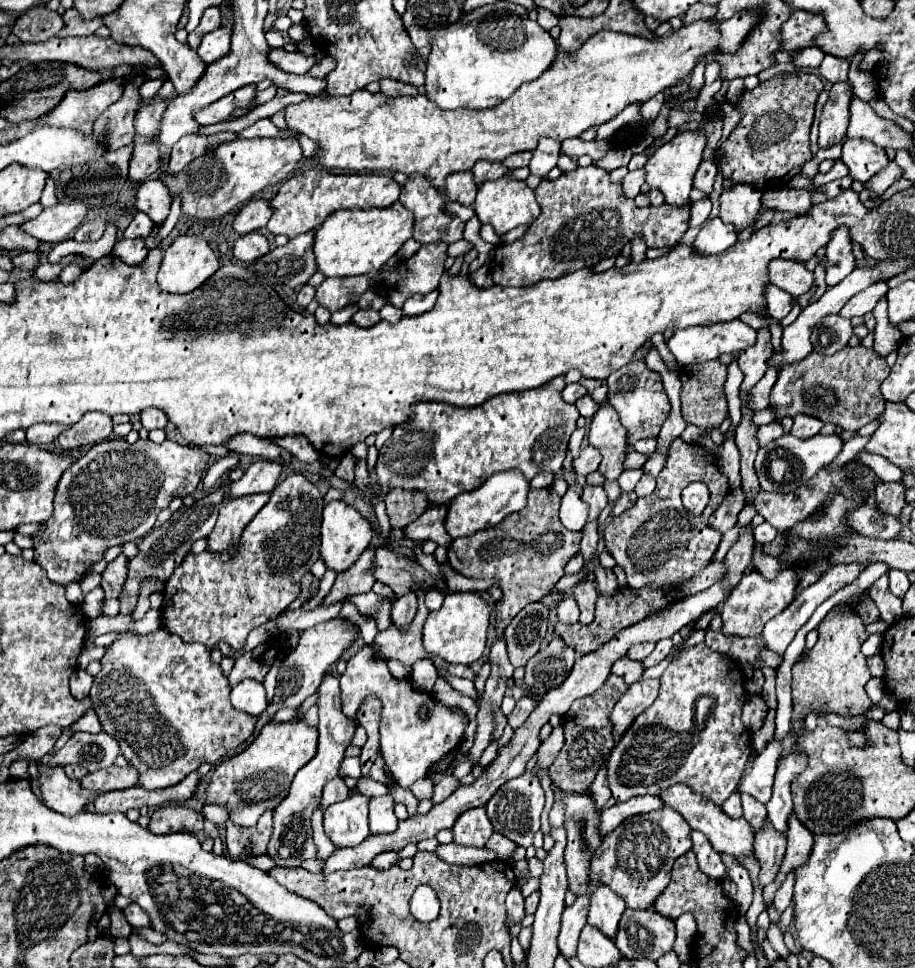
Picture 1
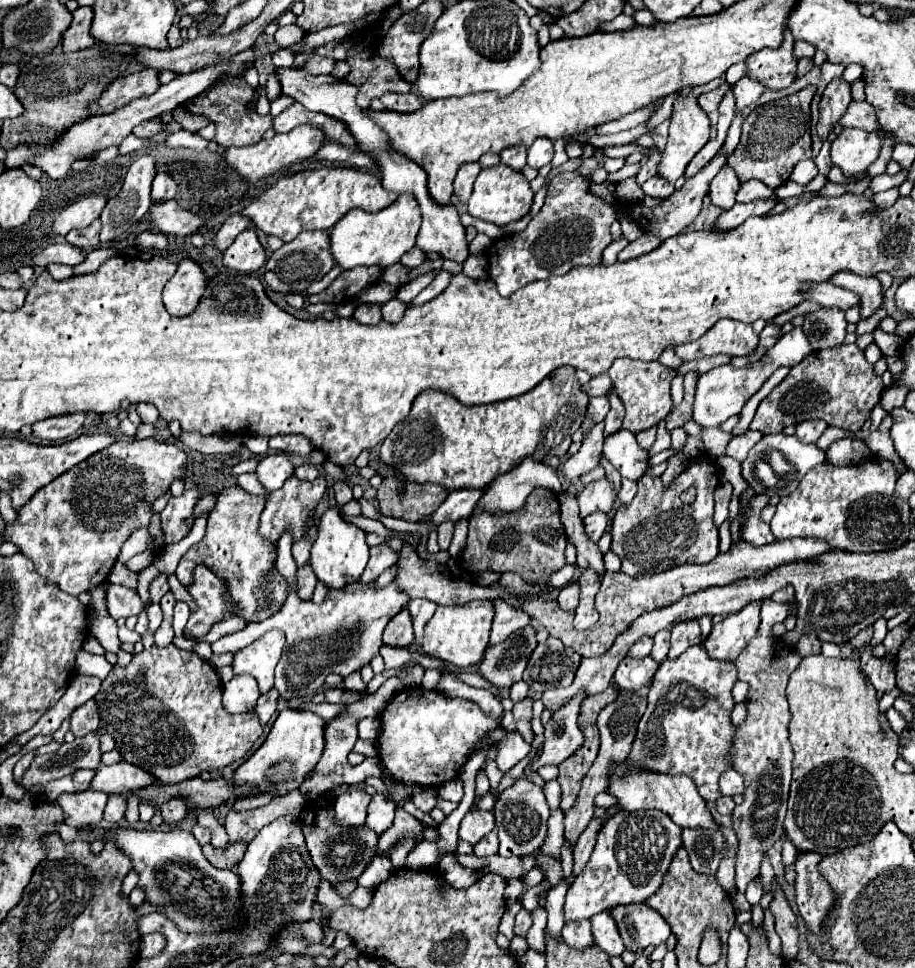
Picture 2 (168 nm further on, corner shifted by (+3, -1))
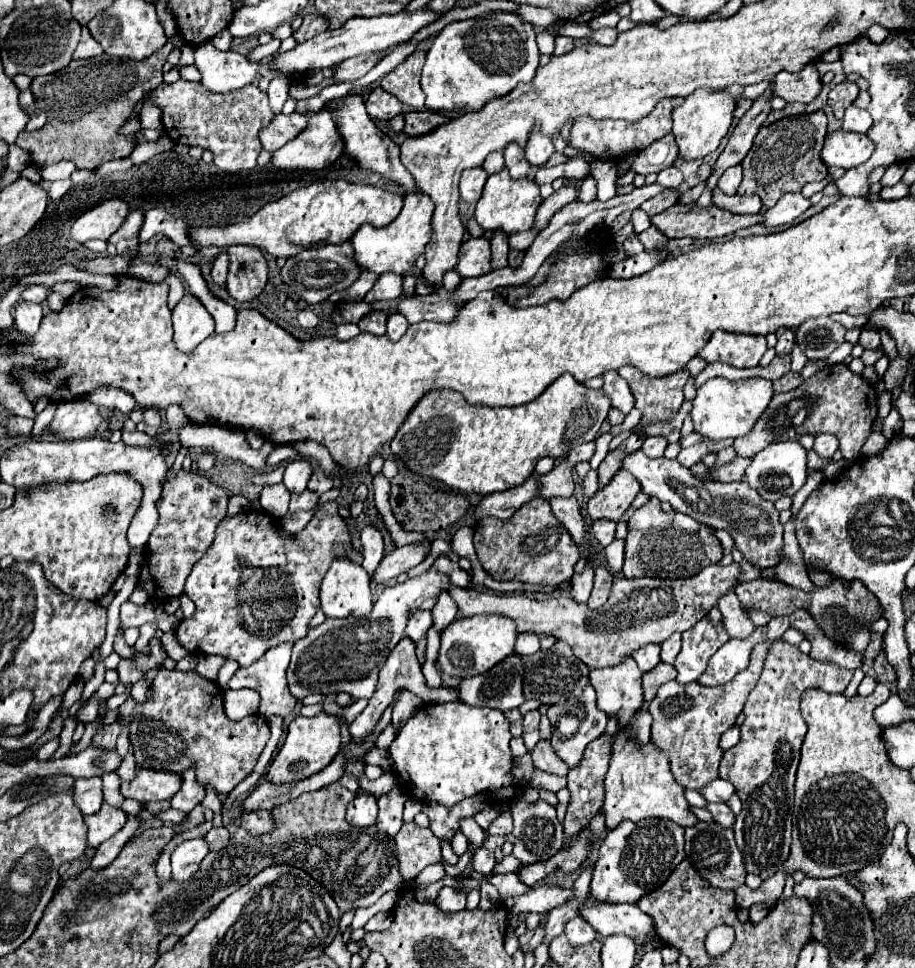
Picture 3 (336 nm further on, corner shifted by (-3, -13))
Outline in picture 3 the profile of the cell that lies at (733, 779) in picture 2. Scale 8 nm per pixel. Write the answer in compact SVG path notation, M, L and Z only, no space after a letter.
M718 778L718 780L710 782L702 790L702 796L708 802L728 802L732 798L732 794L736 794L736 788L728 780L724 780L724 778Z

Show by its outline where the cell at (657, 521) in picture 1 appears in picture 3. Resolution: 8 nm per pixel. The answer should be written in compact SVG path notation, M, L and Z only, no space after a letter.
M650 498L648 504L638 508L628 520L628 536L626 536L626 560L622 574L624 578L688 578L698 574L702 568L710 564L718 564L722 560L720 540L714 536L714 528L694 518L688 518L680 512L662 512L660 500Z

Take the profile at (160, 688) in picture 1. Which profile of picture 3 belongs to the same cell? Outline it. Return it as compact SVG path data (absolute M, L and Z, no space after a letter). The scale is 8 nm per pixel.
M158 668L150 696L144 702L136 702L128 696L128 700L118 708L120 724L130 732L128 738L136 764L174 774L194 768L198 784L228 794L254 770L256 760L270 738L270 730L266 720L260 716L240 722L228 720L222 696L224 692L216 682L202 678L194 670L182 672Z

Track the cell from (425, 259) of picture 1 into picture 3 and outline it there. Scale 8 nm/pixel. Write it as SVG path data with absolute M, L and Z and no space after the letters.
M384 272L382 274L382 294L376 292L368 292L366 294L366 302L376 302L376 300L392 300L400 296L400 276L392 274L392 272Z

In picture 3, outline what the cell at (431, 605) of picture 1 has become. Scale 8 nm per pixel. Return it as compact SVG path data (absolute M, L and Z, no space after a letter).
M424 610L422 612L414 612L410 616L408 626L406 626L406 636L410 636L414 642L420 642L432 624L434 624L432 612L424 612Z

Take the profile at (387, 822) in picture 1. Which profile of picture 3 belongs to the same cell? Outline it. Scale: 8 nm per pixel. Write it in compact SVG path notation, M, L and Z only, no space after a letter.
M396 786L390 794L378 798L378 820L376 826L382 834L388 834L394 838L398 830L402 828L402 810L404 810L406 796L404 792Z

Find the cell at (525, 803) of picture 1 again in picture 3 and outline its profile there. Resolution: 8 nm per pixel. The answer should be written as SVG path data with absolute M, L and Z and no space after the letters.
M514 800L510 804L510 814L514 818L514 850L512 854L520 860L520 864L528 866L534 862L542 862L552 858L564 844L564 832L562 832L562 824L556 818L556 810L554 806L550 806L544 800L536 800L532 804L522 802L522 800Z

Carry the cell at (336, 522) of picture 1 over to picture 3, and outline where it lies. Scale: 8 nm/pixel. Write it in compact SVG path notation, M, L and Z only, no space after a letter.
M336 556L320 586L322 610L328 618L360 616L372 610L370 574L346 556Z

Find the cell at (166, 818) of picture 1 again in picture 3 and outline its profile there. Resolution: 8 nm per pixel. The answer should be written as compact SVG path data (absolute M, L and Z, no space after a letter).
M186 770L184 776L182 776L182 786L174 794L170 804L172 804L174 810L180 810L180 812L188 814L202 798L204 798L204 788L196 782L194 770Z

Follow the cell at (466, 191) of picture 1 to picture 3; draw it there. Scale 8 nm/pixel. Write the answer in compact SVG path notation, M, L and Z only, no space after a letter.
M470 168L462 172L460 178L460 198L464 202L478 202L488 174L482 168Z

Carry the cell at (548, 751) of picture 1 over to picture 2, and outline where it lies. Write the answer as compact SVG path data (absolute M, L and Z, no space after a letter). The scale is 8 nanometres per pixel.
M580 690L576 698L572 698L562 708L552 712L550 722L544 726L544 736L546 736L544 750L540 758L532 764L532 770L538 770L544 764L560 764L582 746L584 736L578 728L578 714L584 698L586 692Z

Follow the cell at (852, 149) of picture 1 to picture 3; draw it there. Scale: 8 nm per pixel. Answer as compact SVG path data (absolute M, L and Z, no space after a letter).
M836 130L828 134L820 156L828 166L840 166L850 170L868 162L874 150L876 144L866 134Z

